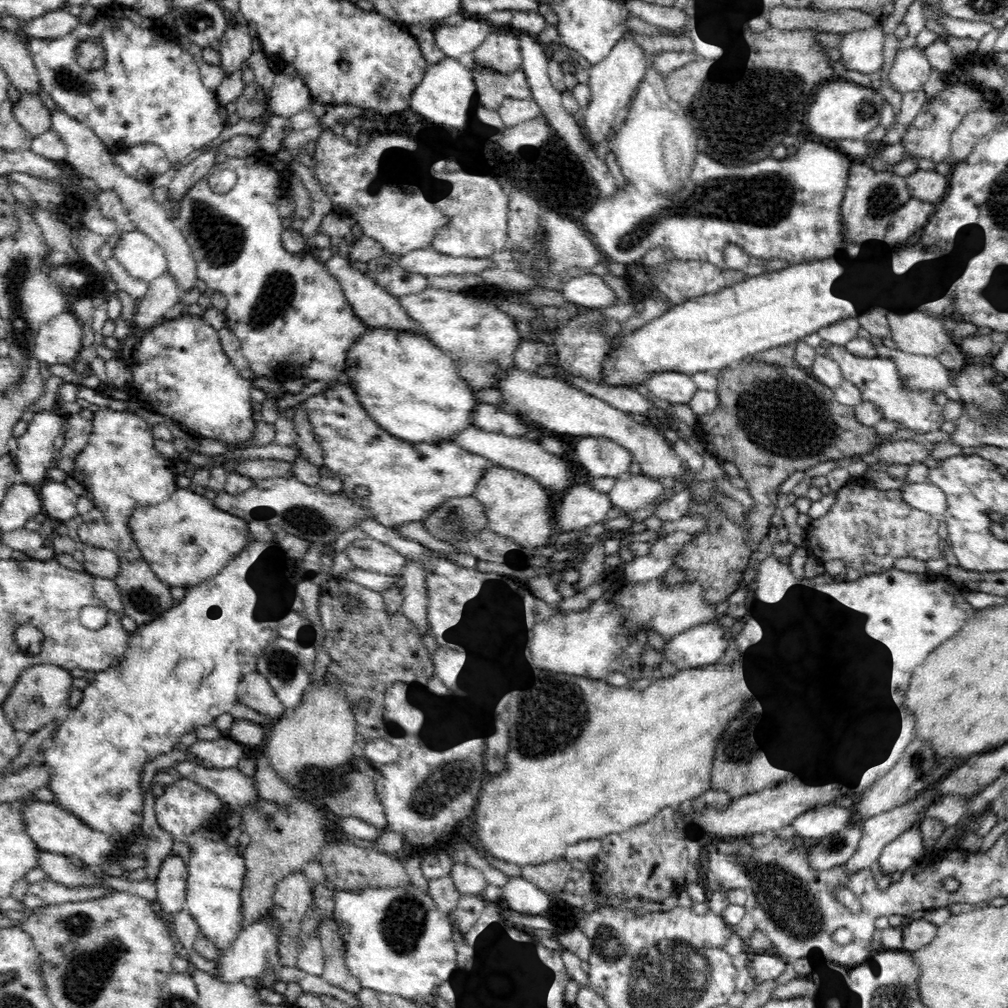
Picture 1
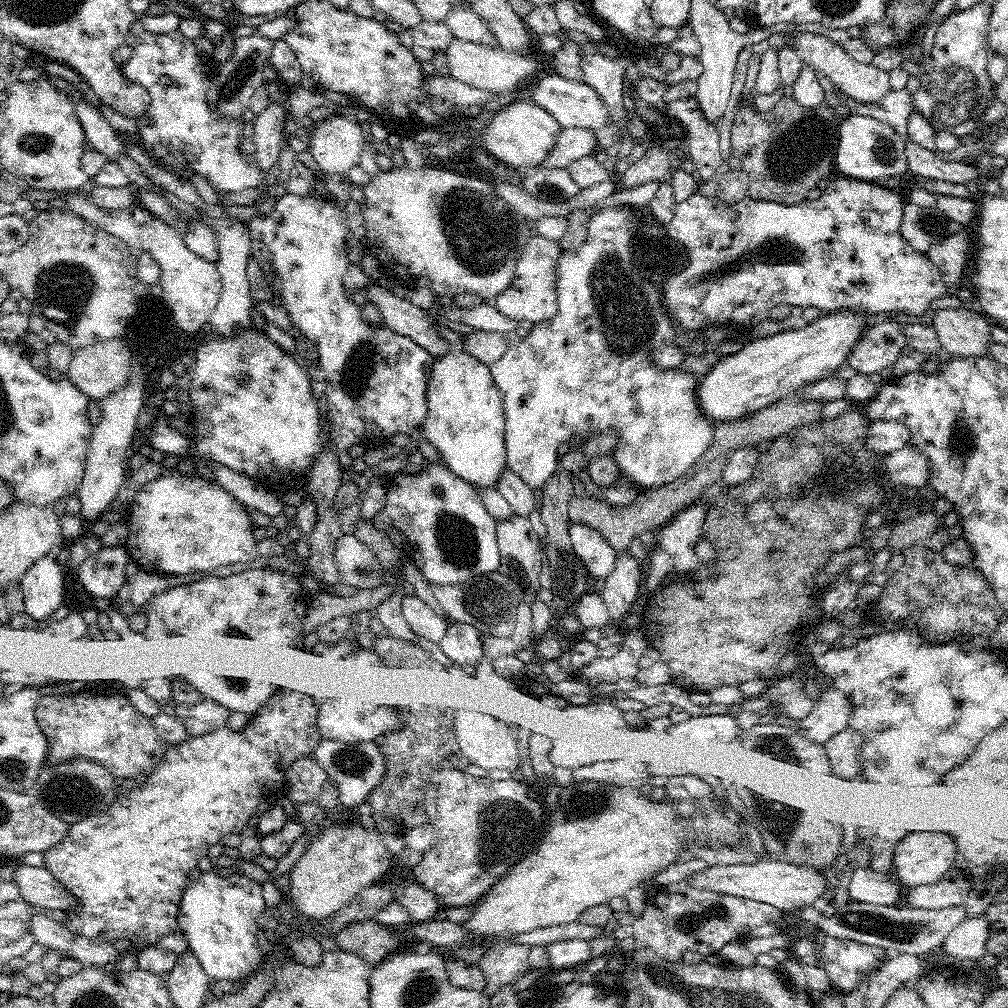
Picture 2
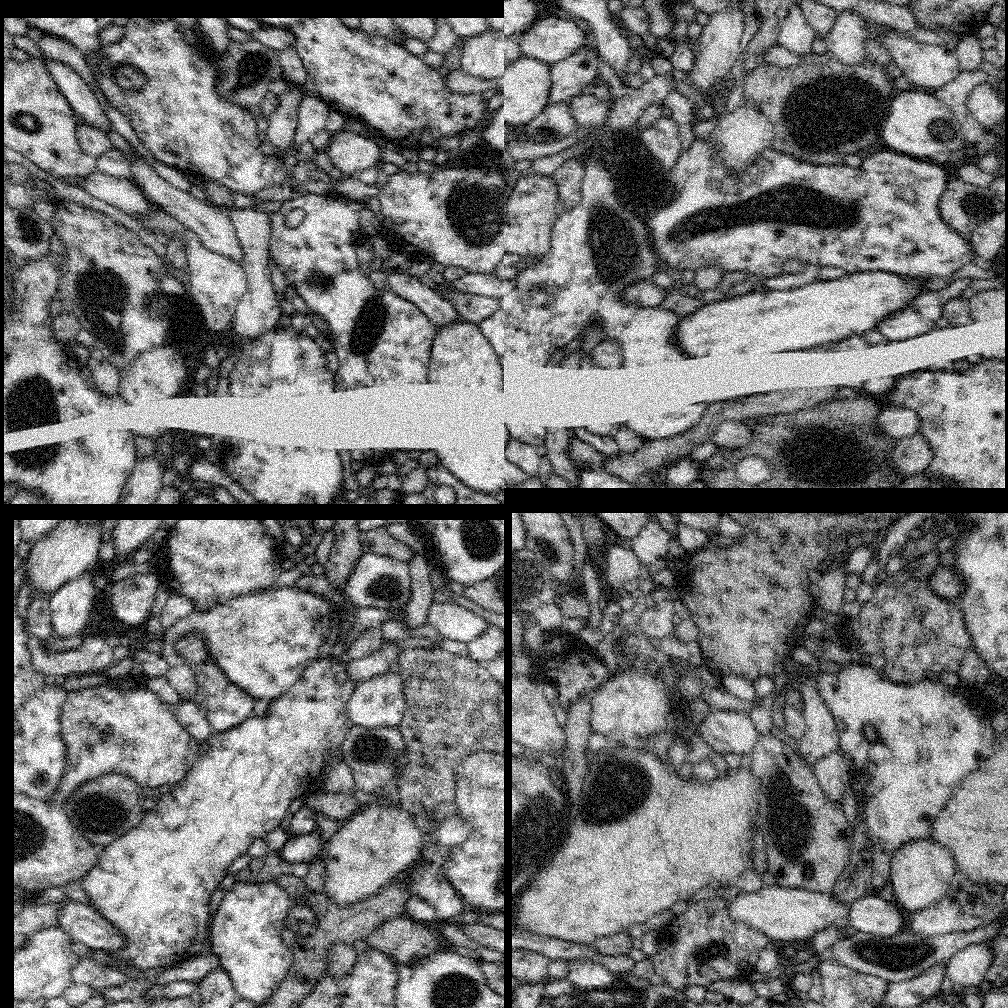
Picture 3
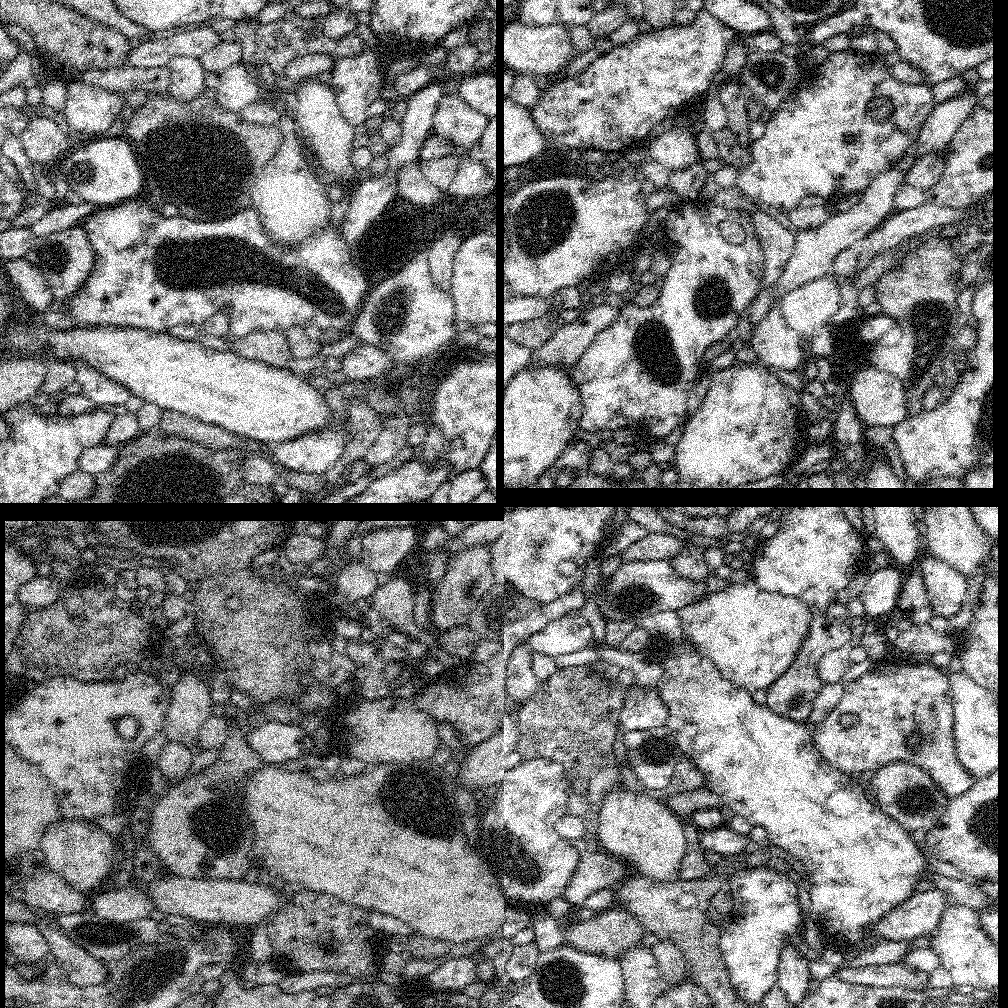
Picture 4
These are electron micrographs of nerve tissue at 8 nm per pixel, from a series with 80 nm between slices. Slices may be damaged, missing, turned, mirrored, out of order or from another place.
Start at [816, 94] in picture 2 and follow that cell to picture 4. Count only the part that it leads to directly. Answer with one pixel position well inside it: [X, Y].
[189, 81]

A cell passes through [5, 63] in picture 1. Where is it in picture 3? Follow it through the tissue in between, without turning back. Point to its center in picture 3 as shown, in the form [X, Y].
[82, 99]

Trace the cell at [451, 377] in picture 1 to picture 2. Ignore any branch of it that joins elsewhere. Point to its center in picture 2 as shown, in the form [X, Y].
[465, 417]

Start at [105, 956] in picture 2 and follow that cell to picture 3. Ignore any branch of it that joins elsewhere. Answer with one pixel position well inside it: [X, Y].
[88, 971]

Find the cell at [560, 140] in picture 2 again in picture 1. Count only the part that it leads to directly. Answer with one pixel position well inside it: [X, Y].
[499, 52]

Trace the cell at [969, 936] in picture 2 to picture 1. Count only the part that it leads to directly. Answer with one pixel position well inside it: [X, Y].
[905, 850]

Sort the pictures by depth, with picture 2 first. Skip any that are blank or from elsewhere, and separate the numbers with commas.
2, 3, 4, 1

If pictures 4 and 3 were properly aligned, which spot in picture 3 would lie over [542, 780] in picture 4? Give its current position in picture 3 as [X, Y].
[484, 781]

